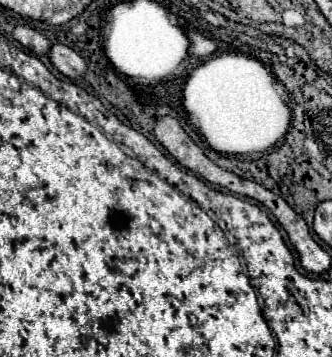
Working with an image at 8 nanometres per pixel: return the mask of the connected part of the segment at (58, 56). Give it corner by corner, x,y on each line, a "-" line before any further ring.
52,45
52,49
48,51
48,57
52,61
52,65
64,75
64,77
70,77
70,79
76,79
76,77
82,77
84,71
86,71
86,63
84,59
72,49
72,47
66,47
66,45

